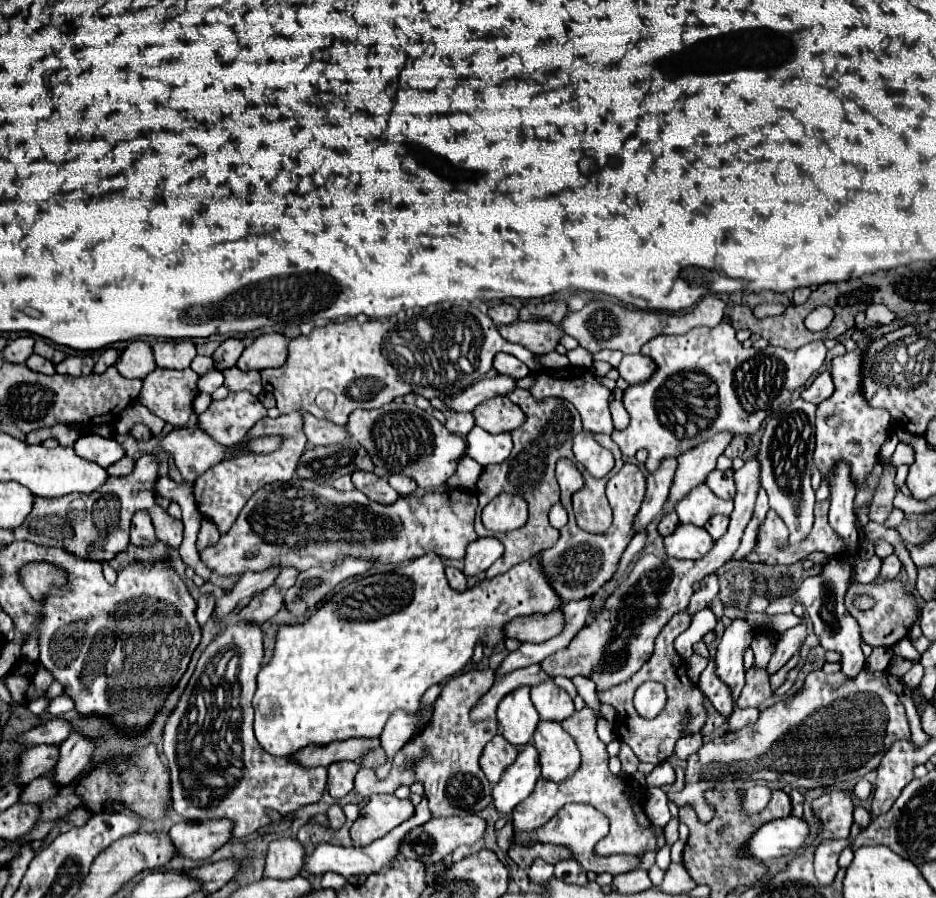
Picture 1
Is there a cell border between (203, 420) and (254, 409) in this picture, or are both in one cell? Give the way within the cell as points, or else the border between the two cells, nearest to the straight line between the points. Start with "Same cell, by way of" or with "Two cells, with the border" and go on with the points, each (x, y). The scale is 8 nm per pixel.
Same cell, by way of (251, 419)

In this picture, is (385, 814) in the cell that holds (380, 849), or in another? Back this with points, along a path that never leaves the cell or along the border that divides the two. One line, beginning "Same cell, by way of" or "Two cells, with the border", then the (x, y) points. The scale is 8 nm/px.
Two cells, with the border (354, 845), (367, 846), (367, 844), (383, 838), (391, 830), (398, 828), (403, 822), (412, 818), (412, 815), (416, 812), (416, 806)

